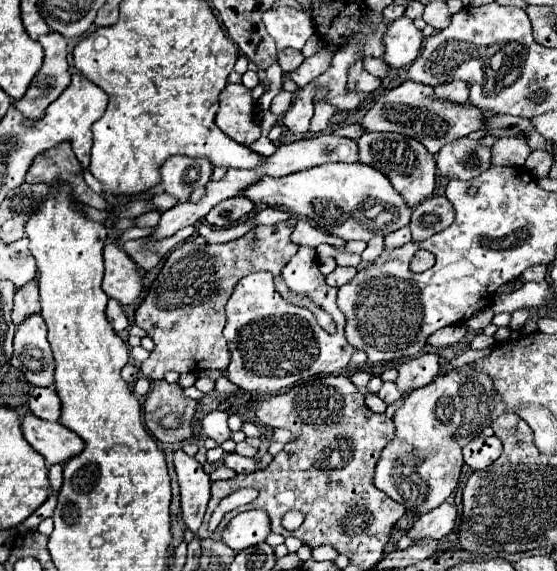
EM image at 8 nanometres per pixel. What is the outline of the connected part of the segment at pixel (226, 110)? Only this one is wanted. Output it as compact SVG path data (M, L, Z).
M227 84L219 94L219 110L215 114L217 126L235 142L251 146L261 136L257 124L257 108L253 106L251 90L243 84Z

